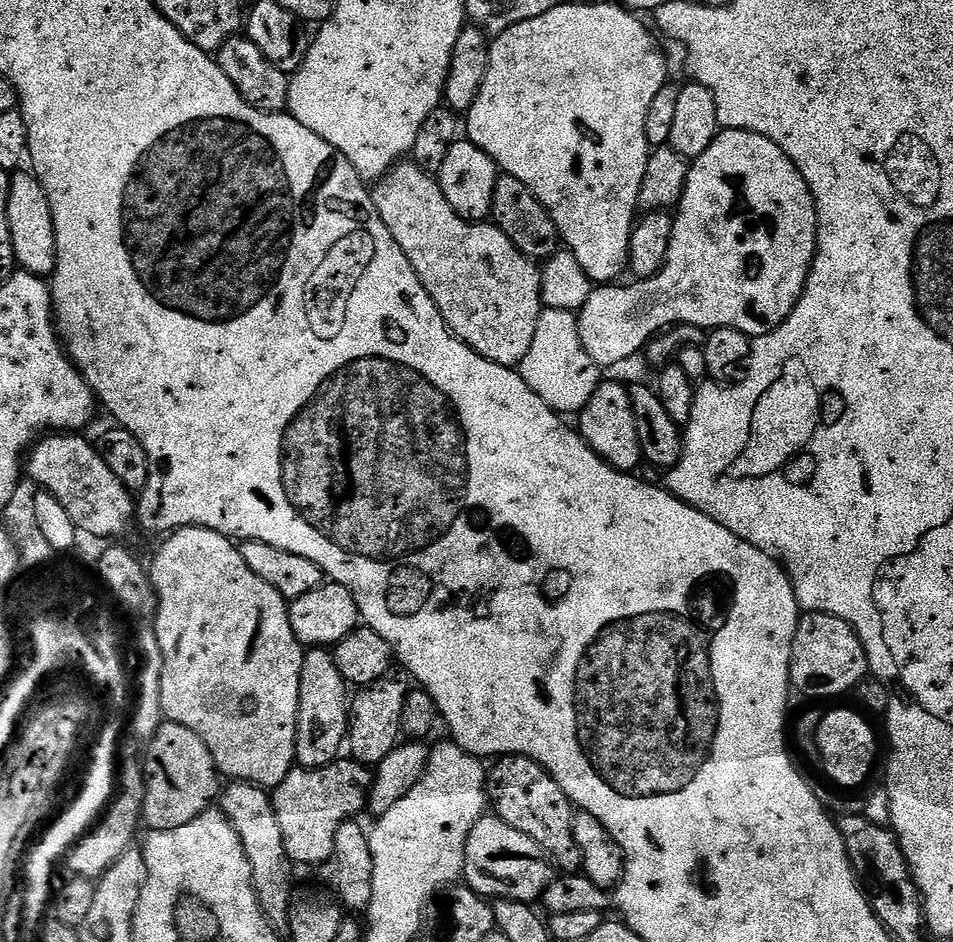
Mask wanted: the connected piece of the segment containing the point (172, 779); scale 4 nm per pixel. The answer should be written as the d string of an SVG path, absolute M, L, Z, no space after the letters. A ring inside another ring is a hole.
M165 722L147 748L148 756L146 752L143 761L146 777L143 823L147 827L149 824L152 832L178 830L178 826L186 826L186 822L194 822L194 818L209 811L211 804L208 803L212 799L213 803L218 796L218 773L206 742L202 742L194 730L186 730L186 726Z

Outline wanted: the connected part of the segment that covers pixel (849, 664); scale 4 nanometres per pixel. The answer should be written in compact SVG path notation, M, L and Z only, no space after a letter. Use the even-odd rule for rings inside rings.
M804 612L800 618L800 625L796 631L794 638L794 646L792 647L792 688L800 691L804 696L840 696L843 692L851 693L861 680L869 675L868 655L862 646L862 642L858 638L858 634L846 622L842 622L842 618L834 618L825 612Z

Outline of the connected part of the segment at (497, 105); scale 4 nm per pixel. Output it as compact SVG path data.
M574 2L570 6L558 6L554 10L549 10L547 14L541 14L538 18L530 18L530 22L518 22L518 26L510 26L505 32L499 33L491 41L488 53L490 54L490 66L486 74L486 82L482 82L482 90L478 94L478 98L474 102L474 106L468 113L466 113L466 136L472 143L476 144L483 150L488 157L496 164L497 169L503 175L513 176L518 178L518 182L522 182L522 186L526 186L530 190L530 194L534 194L534 198L538 198L538 202L542 202L542 206L550 214L550 218L554 222L556 229L560 231L560 239L563 247L567 251L574 254L574 258L578 258L578 264L586 270L586 274L592 279L593 285L608 286L619 278L623 272L628 268L628 247L630 246L630 238L632 237L632 229L638 219L638 194L642 190L642 178L646 178L646 162L648 161L648 154L650 145L646 138L646 114L650 114L650 102L654 102L655 96L658 95L658 90L662 90L664 85L669 83L670 76L668 76L668 60L664 57L662 49L656 45L654 37L648 33L648 28L643 24L639 15L633 14L627 8L616 4L580 4Z

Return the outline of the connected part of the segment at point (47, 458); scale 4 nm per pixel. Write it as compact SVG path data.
M80 434L45 435L27 457L27 479L29 476L34 483L40 484L36 486L58 498L81 533L120 536L134 524L138 512L137 501L133 493L122 482L118 482L110 466L102 462L99 447L82 437Z

